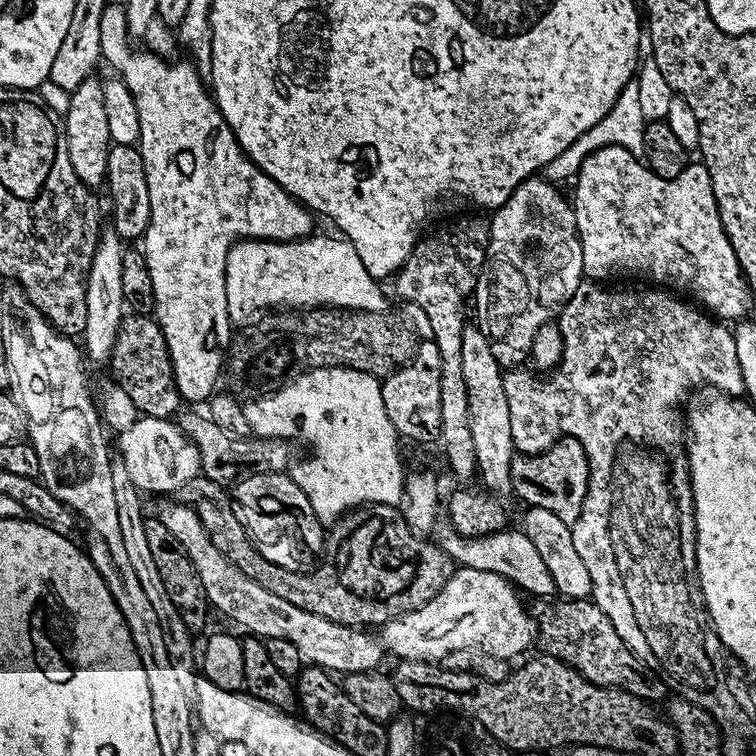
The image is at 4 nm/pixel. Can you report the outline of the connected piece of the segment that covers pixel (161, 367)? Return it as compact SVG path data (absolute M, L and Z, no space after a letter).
M125 315L117 334L110 359L111 379L130 394L137 413L163 420L175 417L181 411L180 391L174 378L172 359L166 346L160 324L151 315Z

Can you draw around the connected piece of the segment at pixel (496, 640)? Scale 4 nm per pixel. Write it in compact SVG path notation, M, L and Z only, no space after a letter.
M457 567L446 586L426 606L383 625L383 647L400 660L440 662L454 650L481 648L486 654L511 661L512 656L534 644L532 620L520 599L521 593L506 577L486 570Z

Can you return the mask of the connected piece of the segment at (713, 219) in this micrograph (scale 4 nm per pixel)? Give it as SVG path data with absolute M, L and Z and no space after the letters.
M606 146L594 150L594 154L590 154L586 162L582 162L574 177L575 184L576 229L582 242L582 266L589 281L608 282L611 276L620 276L623 272L628 276L636 276L641 272L642 275L657 280L660 283L657 285L667 286L681 293L689 292L684 294L699 302L721 321L736 322L751 313L748 311L752 308L754 292L744 279L740 263L734 254L734 246L730 246L730 238L726 238L710 174L703 162L689 163L682 174L678 174L673 180L667 180L651 172L637 153L622 146Z

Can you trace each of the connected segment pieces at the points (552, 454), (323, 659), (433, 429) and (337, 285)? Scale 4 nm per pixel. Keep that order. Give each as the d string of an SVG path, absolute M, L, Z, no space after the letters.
M561 436L545 452L513 455L510 466L515 499L525 500L528 508L550 510L569 526L576 523L586 502L590 466L582 442L573 436Z
M168 498L157 512L155 519L162 522L186 546L186 554L190 554L190 562L194 562L194 570L198 570L198 578L202 578L202 590L206 590L206 598L213 609L216 608L224 616L229 616L245 633L258 636L264 640L270 638L286 638L298 650L305 665L327 670L329 673L347 674L349 672L369 672L381 667L380 652L382 644L379 639L367 636L367 631L356 626L330 622L318 614L310 614L310 610L298 610L291 602L270 594L270 590L258 586L251 578L246 578L214 542L210 542L210 534L202 526L196 509L187 502L175 504L175 499Z
M421 339L416 345L412 361L401 366L398 371L383 377L380 385L380 403L386 406L386 414L390 414L390 422L405 441L417 440L420 444L432 444L440 440L440 431L442 430L442 354L438 354L435 340Z
M313 234L304 237L302 240L289 240L287 238L241 238L233 244L226 258L226 306L228 307L228 316L232 319L233 325L243 326L253 319L252 308L264 308L260 310L303 310L305 308L327 308L329 306L341 310L355 310L364 308L367 312L378 312L385 307L384 292L381 285L366 270L362 264L362 258L358 258L358 250L346 238L336 236L319 236Z

